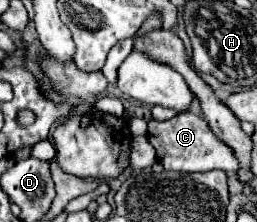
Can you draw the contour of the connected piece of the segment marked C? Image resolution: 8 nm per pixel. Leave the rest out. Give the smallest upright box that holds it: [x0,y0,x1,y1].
[148,112,238,172]

